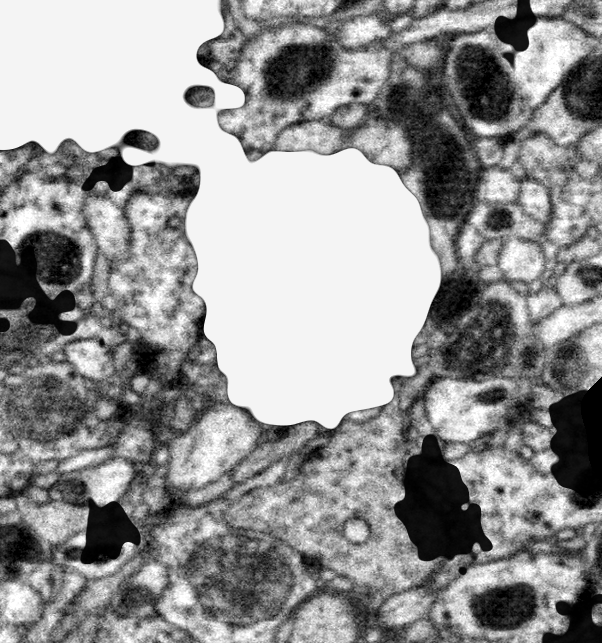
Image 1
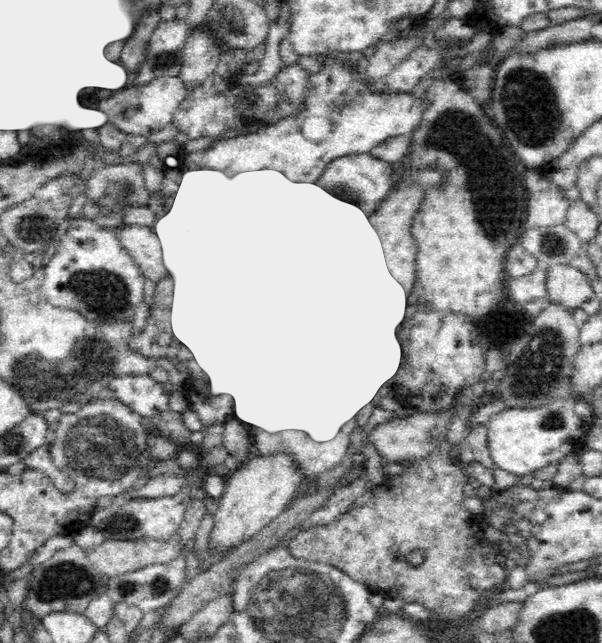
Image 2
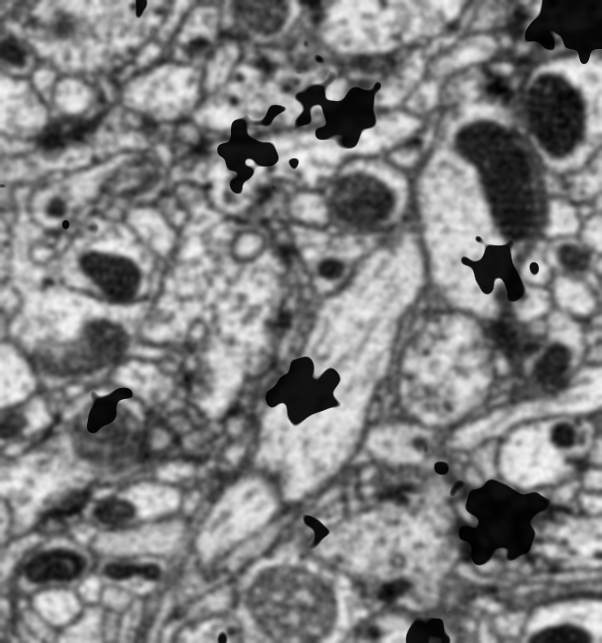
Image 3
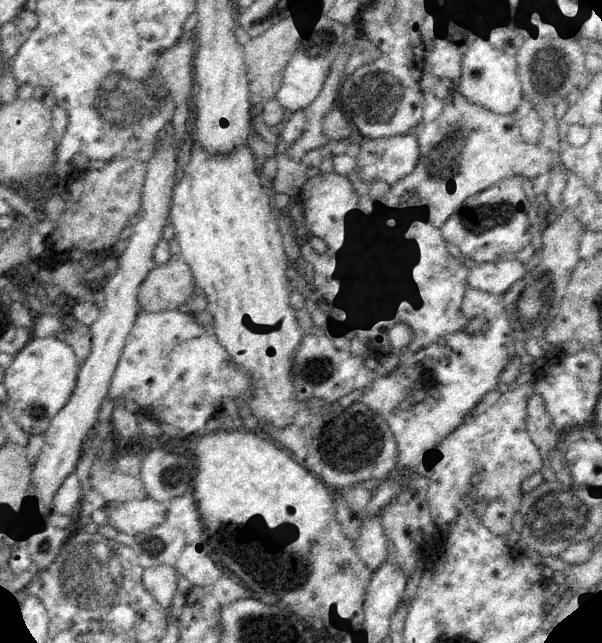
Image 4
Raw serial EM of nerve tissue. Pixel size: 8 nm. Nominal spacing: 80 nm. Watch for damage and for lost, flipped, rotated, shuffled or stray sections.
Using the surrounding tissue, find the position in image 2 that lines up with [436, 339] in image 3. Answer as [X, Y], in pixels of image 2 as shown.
[424, 331]

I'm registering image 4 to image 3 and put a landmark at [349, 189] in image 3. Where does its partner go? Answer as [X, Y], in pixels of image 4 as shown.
[364, 442]

